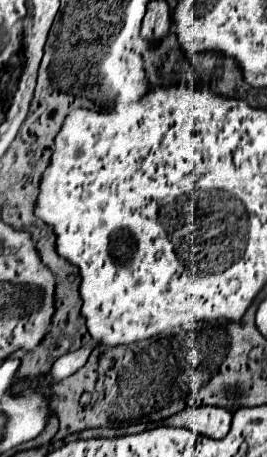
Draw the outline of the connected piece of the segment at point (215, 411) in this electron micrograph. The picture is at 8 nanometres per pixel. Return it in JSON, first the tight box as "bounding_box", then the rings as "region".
{"bounding_box":[169,407,231,439],"region":[[[191,407],[169,419],[169,427],[187,427],[209,439],[223,439],[231,429],[231,413],[223,407]]]}

